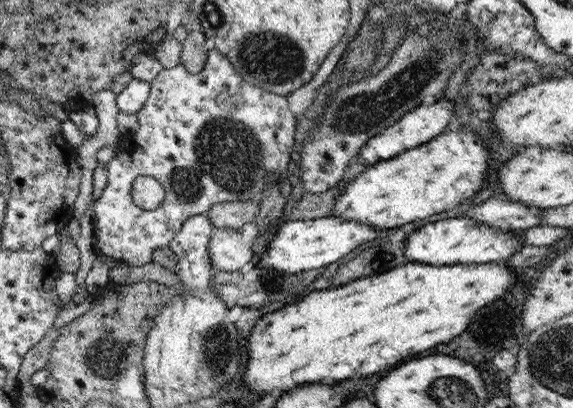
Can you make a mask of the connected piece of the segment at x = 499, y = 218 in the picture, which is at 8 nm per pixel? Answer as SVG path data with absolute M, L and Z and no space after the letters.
M498 196L490 197L482 204L470 207L465 216L502 232L519 232L542 224L540 220L542 211L544 209L538 206L524 206L512 202L506 196Z

